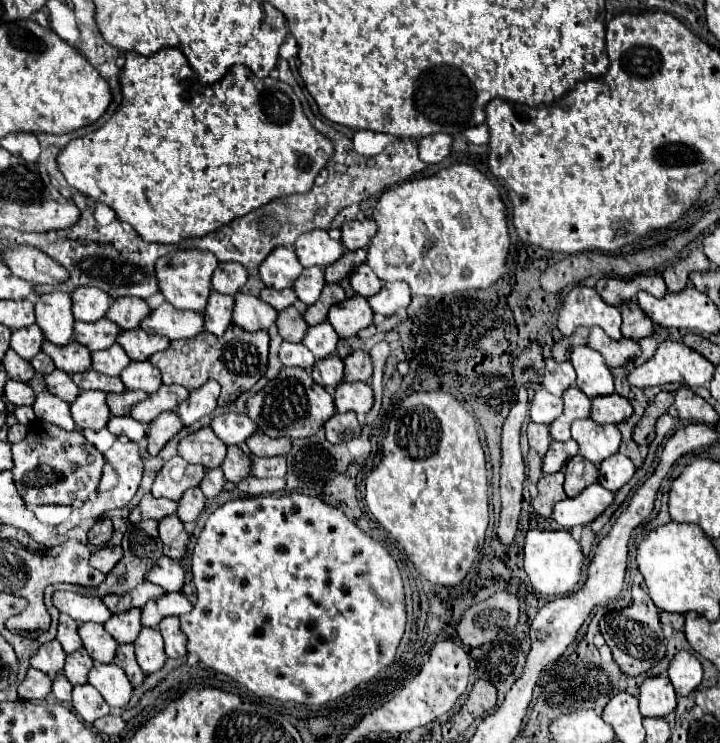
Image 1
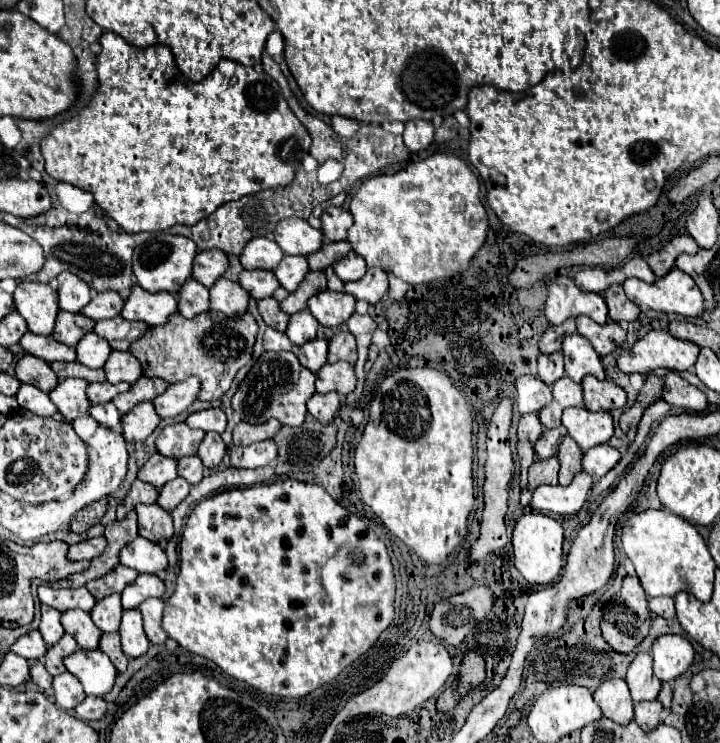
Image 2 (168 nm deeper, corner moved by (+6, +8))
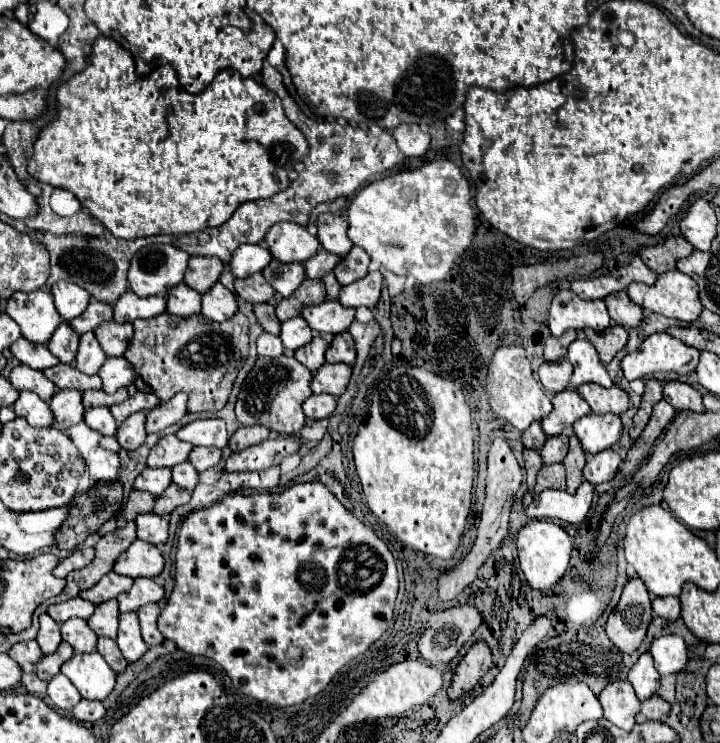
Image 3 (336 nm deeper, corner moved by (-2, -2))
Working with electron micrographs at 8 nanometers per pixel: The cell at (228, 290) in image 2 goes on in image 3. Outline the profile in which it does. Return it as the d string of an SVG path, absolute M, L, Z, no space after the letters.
M216 282L206 294L202 294L200 314L204 314L204 318L212 322L224 322L236 312L238 312L236 296L228 288L224 288L220 282Z

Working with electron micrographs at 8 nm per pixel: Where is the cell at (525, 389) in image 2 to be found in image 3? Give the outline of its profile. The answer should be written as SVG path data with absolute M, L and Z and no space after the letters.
M510 344L510 346L500 346L488 364L488 372L484 376L484 390L488 394L488 402L490 402L490 410L504 418L506 422L510 422L516 430L524 432L532 422L542 420L550 410L550 398L544 390L544 386L534 378L530 362L524 354L522 346Z

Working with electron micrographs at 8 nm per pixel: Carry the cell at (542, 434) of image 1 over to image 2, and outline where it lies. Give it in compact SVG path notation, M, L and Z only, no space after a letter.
M524 414L518 422L518 438L534 444L540 438L540 434L542 434L542 424L538 420L538 414Z

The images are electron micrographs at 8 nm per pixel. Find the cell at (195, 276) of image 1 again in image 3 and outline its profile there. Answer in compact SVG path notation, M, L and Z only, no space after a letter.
M150 244L140 248L132 262L130 262L130 270L128 270L128 286L134 294L146 298L146 296L156 296L156 294L166 294L172 286L180 284L184 278L184 270L188 266L188 254L184 254L184 250L170 246L170 244Z

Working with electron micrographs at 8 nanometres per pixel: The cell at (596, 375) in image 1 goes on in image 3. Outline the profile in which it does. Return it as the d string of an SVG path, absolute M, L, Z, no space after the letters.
M574 340L568 346L568 360L574 366L574 374L572 374L572 386L580 386L586 382L598 384L602 388L610 388L612 380L604 368L604 364L600 362L596 348L588 342L588 340Z

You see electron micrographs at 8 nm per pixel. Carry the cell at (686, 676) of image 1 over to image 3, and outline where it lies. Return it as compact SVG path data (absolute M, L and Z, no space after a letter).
M658 636L650 646L660 674L678 674L688 664L688 648L680 636Z

